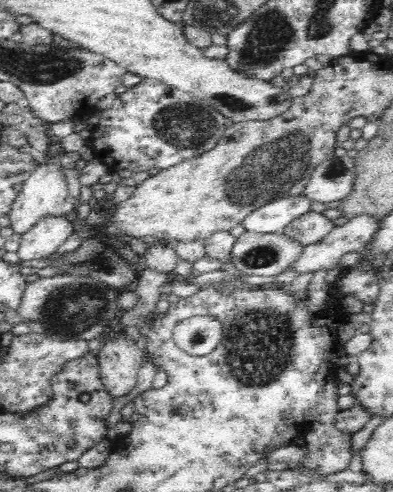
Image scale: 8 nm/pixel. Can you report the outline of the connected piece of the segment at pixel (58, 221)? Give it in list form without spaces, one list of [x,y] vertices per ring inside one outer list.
[[[48,214],[21,236],[21,246],[17,251],[20,261],[46,258],[55,253],[59,246],[74,233],[74,224],[66,216]]]

